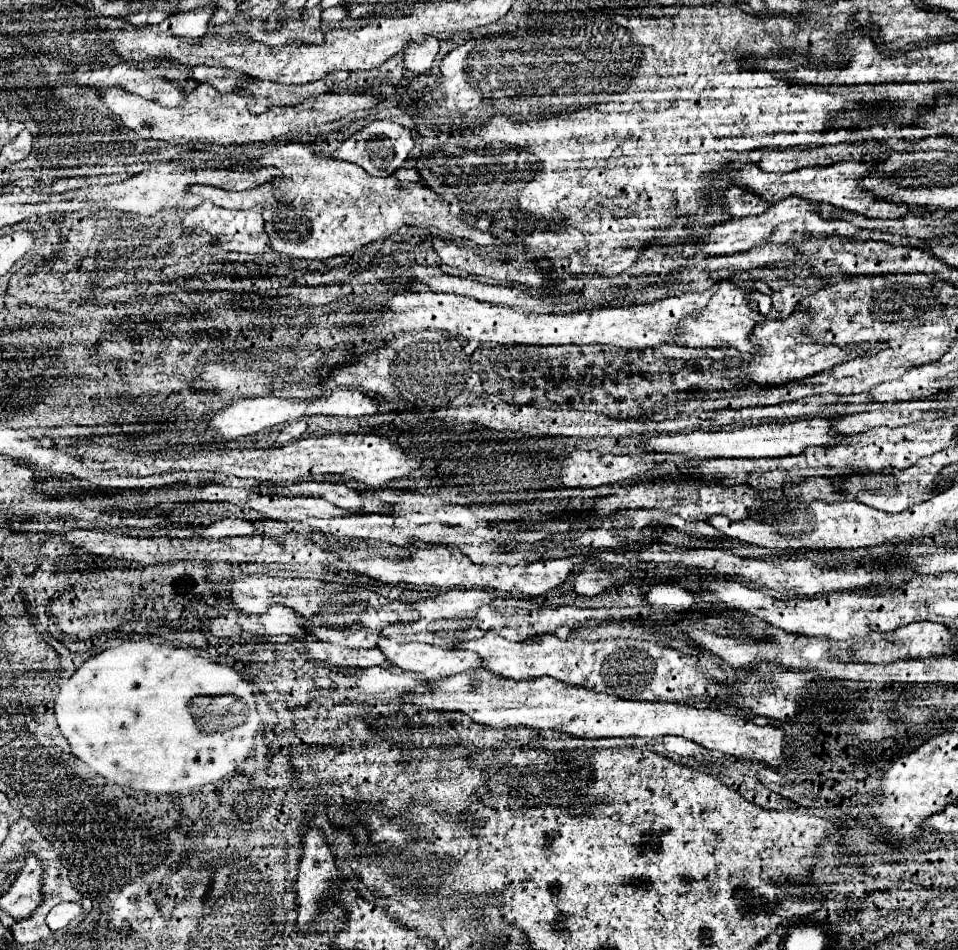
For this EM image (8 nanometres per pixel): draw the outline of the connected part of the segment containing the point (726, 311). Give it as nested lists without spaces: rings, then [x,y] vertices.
[[[718,281],[716,287],[718,291],[712,295],[708,305],[698,315],[690,315],[676,325],[678,337],[672,341],[672,345],[678,345],[678,347],[734,347],[736,351],[744,355],[754,353],[754,347],[748,341],[748,335],[750,335],[750,329],[754,329],[754,325],[762,321],[762,315],[748,307],[746,293],[750,289],[734,287],[730,281]]]

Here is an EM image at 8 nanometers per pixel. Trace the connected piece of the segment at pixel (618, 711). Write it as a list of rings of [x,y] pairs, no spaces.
[[[470,669],[460,675],[444,677],[436,683],[432,683],[432,689],[426,693],[406,693],[402,697],[402,703],[412,703],[424,709],[432,711],[462,711],[470,715],[476,723],[490,725],[490,727],[516,727],[516,725],[526,725],[526,727],[536,727],[536,729],[558,729],[566,731],[574,737],[584,737],[584,739],[604,739],[604,737],[644,737],[644,739],[660,739],[664,735],[676,735],[690,739],[706,749],[712,751],[722,751],[728,753],[736,759],[750,759],[750,761],[762,761],[768,767],[778,767],[782,763],[782,741],[784,733],[772,725],[756,725],[752,721],[744,721],[742,715],[730,715],[722,713],[720,709],[698,709],[690,707],[686,703],[646,703],[646,701],[628,701],[620,699],[608,693],[596,693],[586,687],[576,687],[568,685],[564,681],[552,679],[552,677],[536,677],[536,679],[524,679],[524,681],[514,681],[514,679],[504,679],[488,669]]]

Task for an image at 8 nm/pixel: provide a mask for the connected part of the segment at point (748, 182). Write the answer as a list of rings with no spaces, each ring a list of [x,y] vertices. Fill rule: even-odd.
[[[842,161],[842,163],[832,163],[832,165],[816,165],[816,167],[802,167],[790,173],[766,173],[762,171],[758,165],[748,163],[744,169],[736,169],[730,171],[730,181],[738,187],[744,187],[752,193],[756,193],[760,199],[774,203],[780,201],[782,197],[790,197],[790,195],[798,195],[810,201],[822,201],[822,203],[830,203],[836,207],[842,207],[846,211],[864,215],[864,217],[882,217],[882,219],[894,219],[894,217],[902,217],[908,211],[914,213],[926,213],[924,209],[918,207],[906,207],[906,205],[894,205],[894,203],[880,203],[876,197],[870,197],[870,193],[866,193],[864,189],[858,189],[858,177],[866,175],[866,165],[858,163],[858,161]]]

